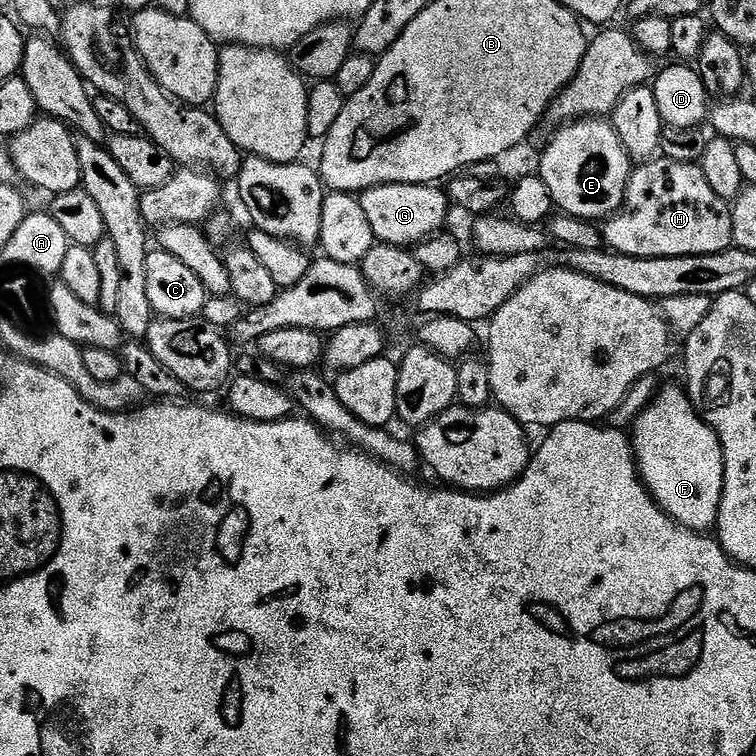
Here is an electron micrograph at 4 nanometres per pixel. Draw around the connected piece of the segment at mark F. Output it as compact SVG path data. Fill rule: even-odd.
M666 383L630 428L636 469L654 502L674 522L695 532L715 529L724 489L724 455L718 434L692 405L687 391Z

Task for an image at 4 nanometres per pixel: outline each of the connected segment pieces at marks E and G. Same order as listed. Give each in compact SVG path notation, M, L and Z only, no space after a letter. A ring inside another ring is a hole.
M581 118L557 127L540 156L538 175L550 190L553 205L565 216L604 222L624 205L634 161L626 154L622 138L604 118Z
M379 184L359 193L358 199L379 243L415 246L445 227L450 201L438 189L430 184Z

